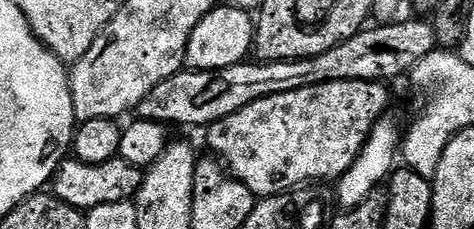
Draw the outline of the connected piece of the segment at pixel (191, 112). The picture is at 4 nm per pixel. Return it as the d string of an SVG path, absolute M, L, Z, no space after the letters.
M416 19L420 20L400 20L397 24L384 24L381 28L365 27L354 38L326 50L326 54L301 60L245 62L226 66L217 72L178 71L166 78L166 82L158 82L158 86L154 86L154 90L142 98L142 102L134 109L135 115L141 120L153 120L165 126L211 126L222 118L230 118L230 114L238 114L238 110L250 106L250 102L270 98L274 94L286 94L290 90L302 90L326 82L389 82L399 76L407 77L412 69L438 48L433 25L427 19Z

